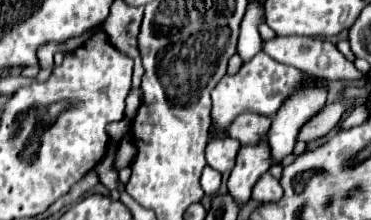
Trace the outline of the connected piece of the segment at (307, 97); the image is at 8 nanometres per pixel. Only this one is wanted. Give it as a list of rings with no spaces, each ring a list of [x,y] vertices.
[[[307,86],[307,90],[291,94],[291,98],[283,102],[283,106],[271,118],[271,130],[267,132],[271,154],[275,160],[281,160],[293,152],[299,128],[307,122],[307,118],[311,118],[325,106],[325,100],[327,90],[319,86]]]

